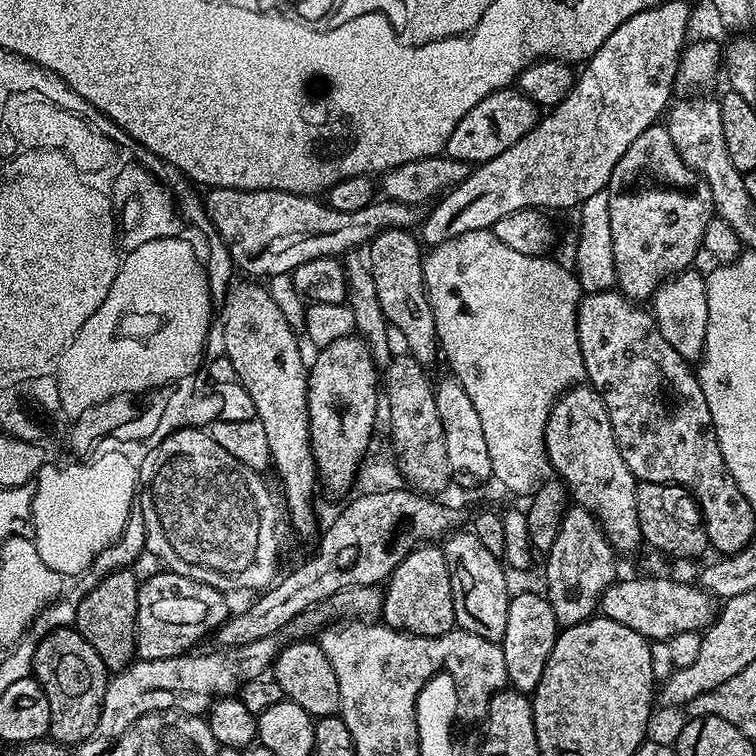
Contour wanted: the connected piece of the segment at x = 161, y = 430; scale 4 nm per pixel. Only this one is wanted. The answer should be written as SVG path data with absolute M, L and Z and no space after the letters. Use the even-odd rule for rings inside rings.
M200 356L196 359L196 364L184 375L163 380L164 392L160 392L160 396L156 396L156 392L144 392L144 400L140 400L140 404L148 404L148 408L136 408L136 412L144 412L144 420L148 420L148 428L144 428L144 432L148 432L148 436L134 434L134 438L138 438L138 444L140 440L144 440L144 450L150 456L156 452L166 437L180 428L206 428L220 417L228 418L233 415L234 377L231 369L225 368L223 363L220 364L212 364L207 370L208 360ZM176 380L184 380L188 388L168 388L168 384L176 384ZM188 404L192 404L192 408L188 408ZM180 408L184 408L184 412L180 412Z

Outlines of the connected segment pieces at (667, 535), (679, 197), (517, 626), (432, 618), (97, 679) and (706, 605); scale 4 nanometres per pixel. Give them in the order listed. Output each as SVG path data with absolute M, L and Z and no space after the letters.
M640 482L636 485L638 526L644 535L643 543L665 552L668 556L700 556L709 551L708 535L704 529L696 497L680 484Z
M660 126L647 128L645 132L638 134L638 138L634 138L634 142L630 142L630 150L626 150L622 158L618 158L618 166L614 166L614 174L610 174L607 191L614 266L617 267L616 283L619 291L630 300L651 301L656 295L656 287L663 280L669 280L670 277L691 269L695 265L692 263L695 262L696 255L701 255L706 222L712 220L716 211L710 186L687 168L670 142L667 127Z
M520 592L509 599L506 634L499 645L506 658L506 674L511 687L525 694L535 692L538 682L542 682L542 670L546 670L546 662L550 658L550 650L554 650L557 635L558 625L547 595Z
M429 542L421 544L392 571L382 592L383 623L400 632L415 636L441 636L456 628L454 598L450 590L450 570L446 566L443 547Z
M75 627L59 628L34 650L32 676L41 684L50 702L50 726L47 735L57 743L75 746L86 742L98 730L98 718L102 714L102 702L106 698L106 686L110 679L108 667L98 658L94 646L82 638Z
M636 576L633 580L617 578L601 594L598 608L606 619L630 626L630 630L642 634L649 642L666 642L674 634L703 633L716 619L718 604L709 592L692 584L667 580L664 576Z

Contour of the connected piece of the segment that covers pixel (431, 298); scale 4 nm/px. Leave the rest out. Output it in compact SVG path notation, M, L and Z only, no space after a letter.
M487 228L470 230L461 236L450 238L446 242L435 245L432 252L423 257L424 286L428 290L428 301L434 314L434 326L436 327L436 339L439 351L448 359L451 375L457 376L466 386L466 394L470 394L474 407L482 421L482 430L486 434L486 447L490 454L490 466L492 467L492 480L500 483L502 487L517 492L523 498L531 497L553 475L552 464L544 453L544 435L546 434L546 422L554 402L562 392L579 385L585 379L584 363L582 362L582 350L578 346L578 326L576 325L576 311L582 299L582 291L575 271L563 268L560 264L548 260L544 256L527 256L518 254L518 250L510 250L506 242L496 237L495 231Z

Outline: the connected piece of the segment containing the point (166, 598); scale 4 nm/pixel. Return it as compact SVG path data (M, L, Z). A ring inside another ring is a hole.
M161 570L141 583L136 615L136 655L142 660L174 658L193 651L203 636L211 637L228 619L229 597L214 586Z

